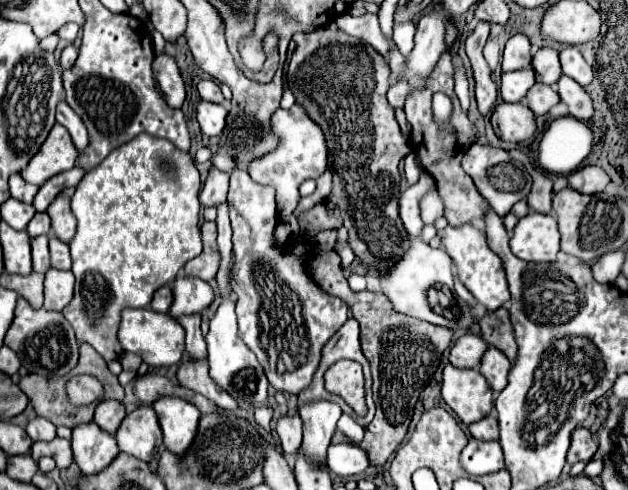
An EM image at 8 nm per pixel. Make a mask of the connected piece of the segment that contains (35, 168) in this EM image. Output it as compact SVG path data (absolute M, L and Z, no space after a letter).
M59 123L53 125L47 141L41 145L39 153L29 161L21 177L33 185L43 185L53 175L69 171L75 167L79 151L73 147L71 135Z

